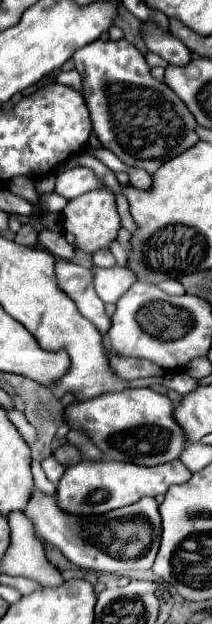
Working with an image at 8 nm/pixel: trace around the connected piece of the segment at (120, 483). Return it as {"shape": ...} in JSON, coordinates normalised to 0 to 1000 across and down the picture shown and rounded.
{"shape":[[[382,737],[382,740],[363,740],[363,747],[325,747],[307,753],[297,766],[278,769],[259,798],[269,798],[269,808],[325,824],[486,824],[486,821],[627,808],[627,804],[665,801],[675,795],[778,792],[807,776],[863,776],[892,766],[901,766],[901,756],[854,737],[788,740],[788,744],[759,744],[759,747],[712,747],[712,750],[656,747],[656,744],[608,744],[608,740],[542,740],[542,737]]]}

